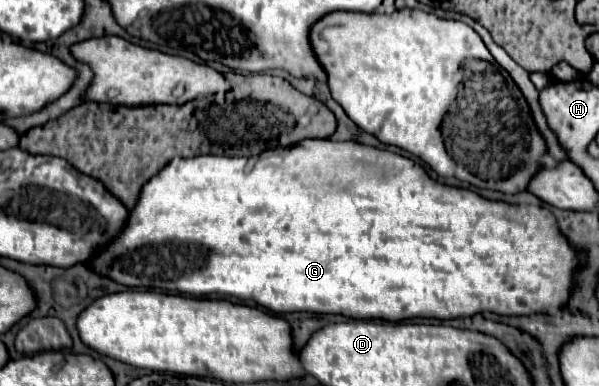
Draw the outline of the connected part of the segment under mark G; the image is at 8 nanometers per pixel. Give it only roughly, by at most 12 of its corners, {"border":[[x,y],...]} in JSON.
{"border":[[303,139],[173,159],[87,265],[273,313],[561,309],[547,207]]}

